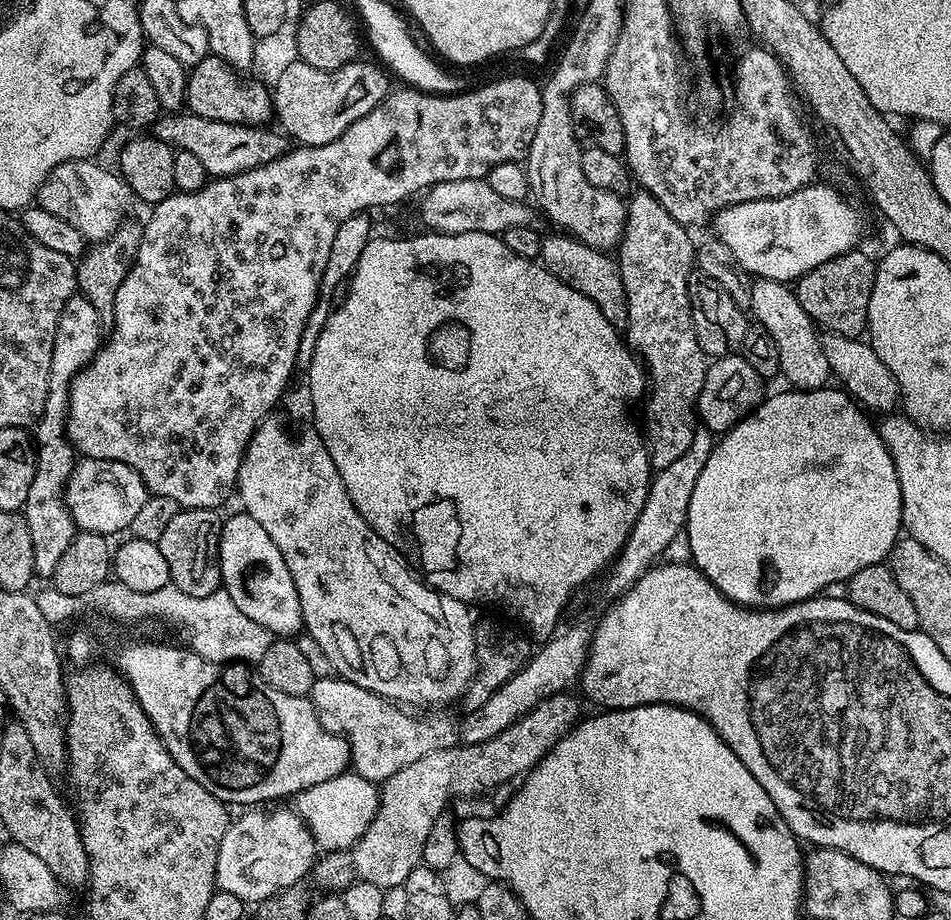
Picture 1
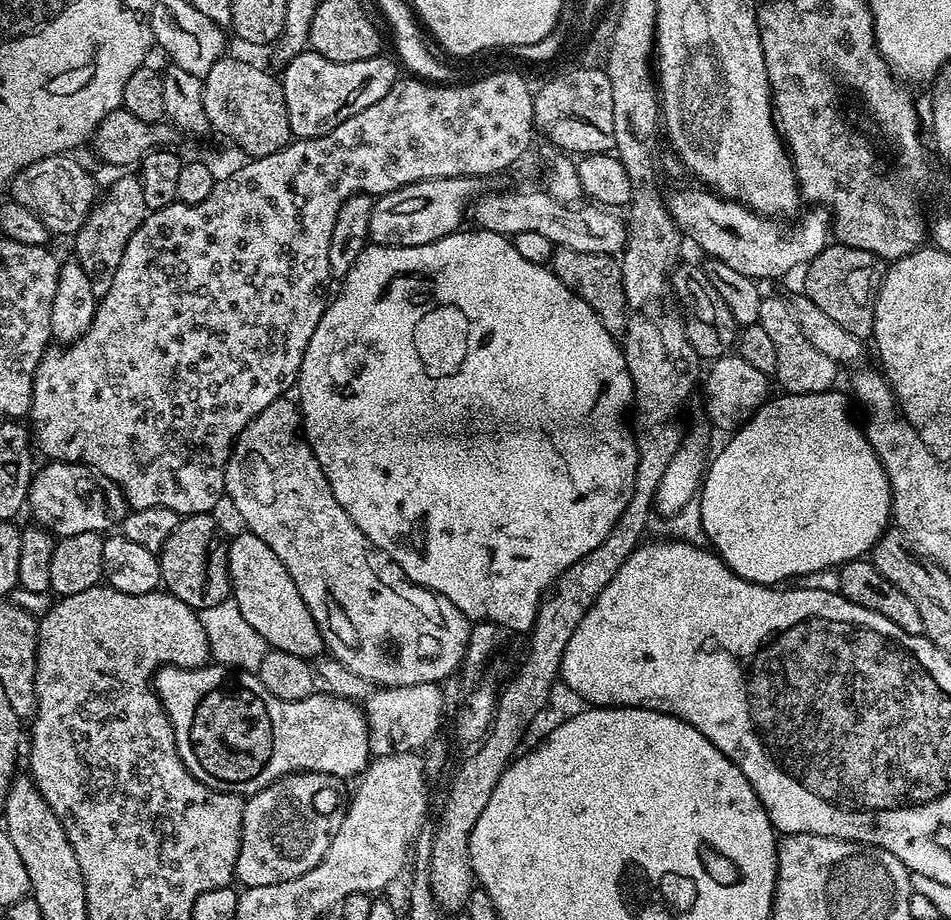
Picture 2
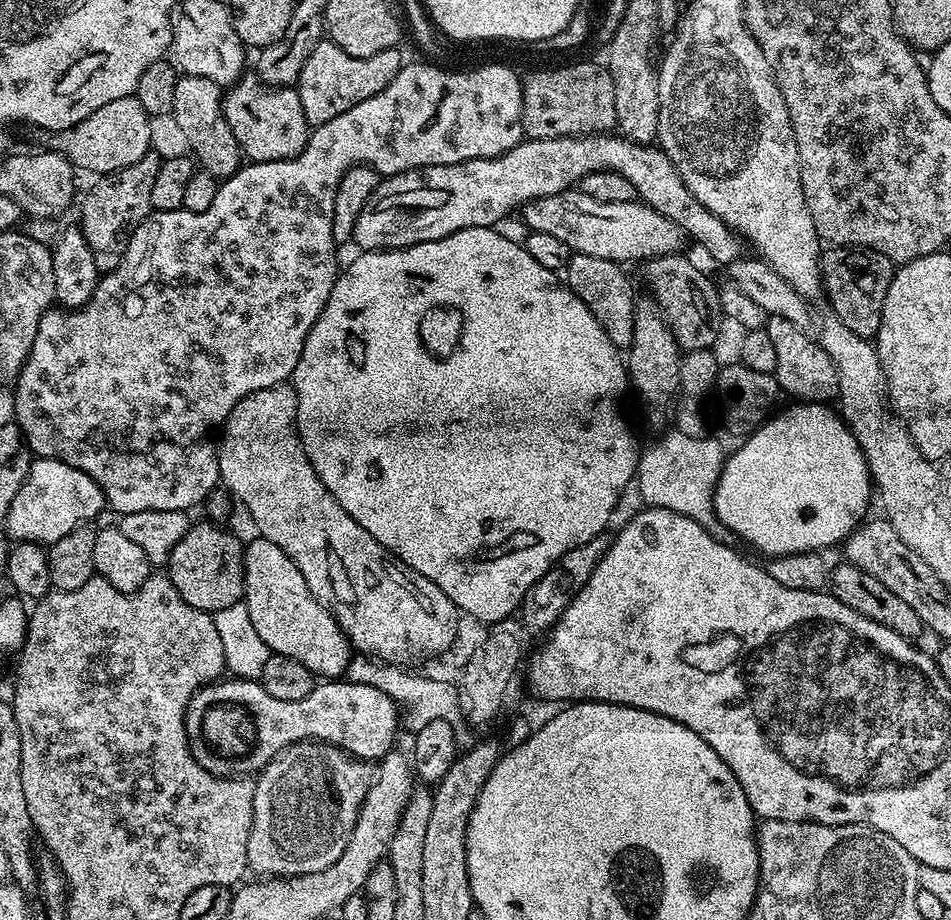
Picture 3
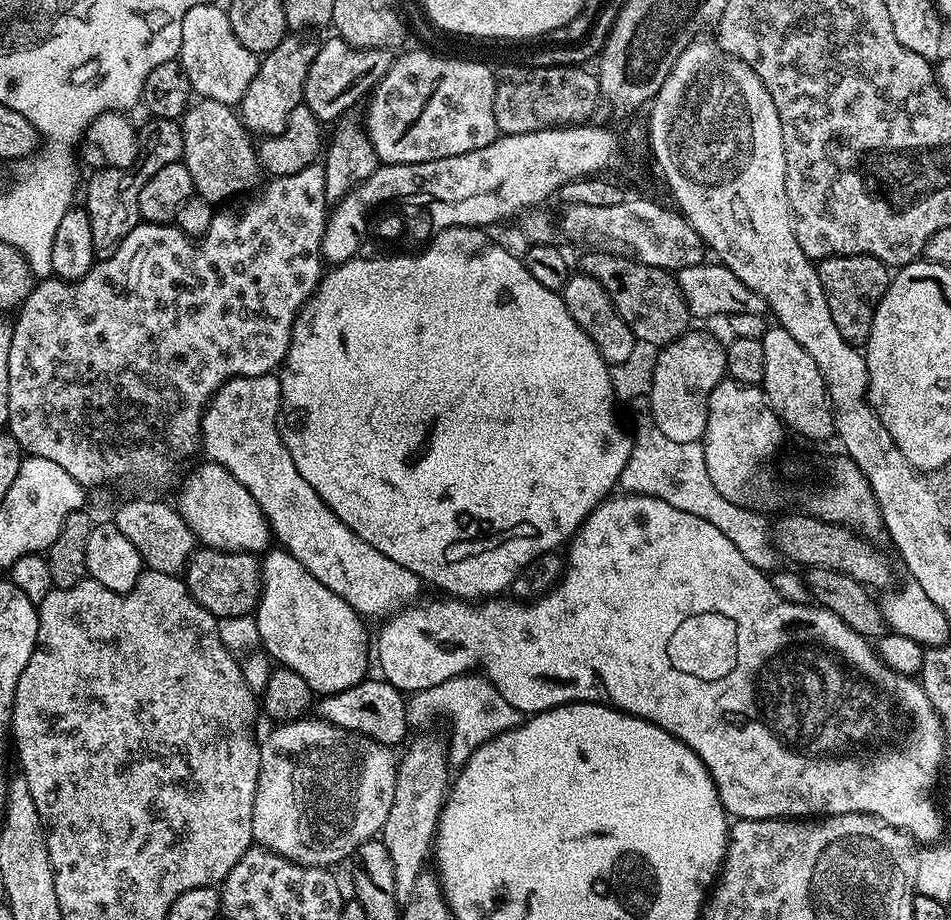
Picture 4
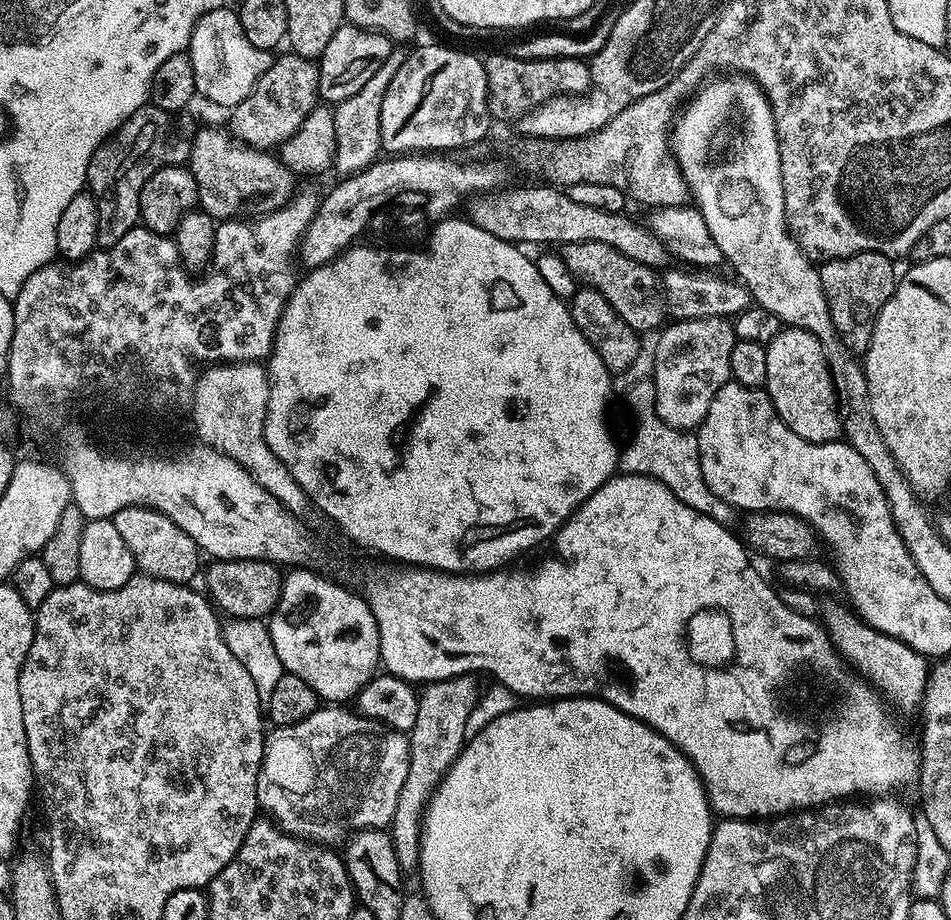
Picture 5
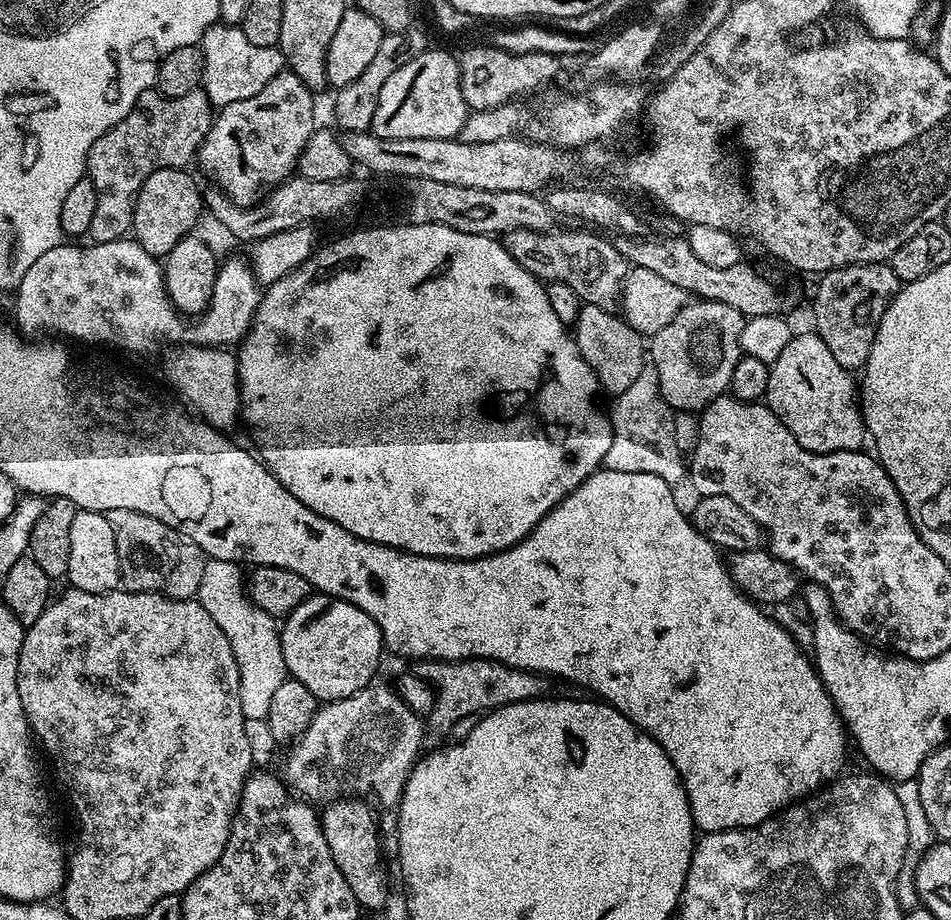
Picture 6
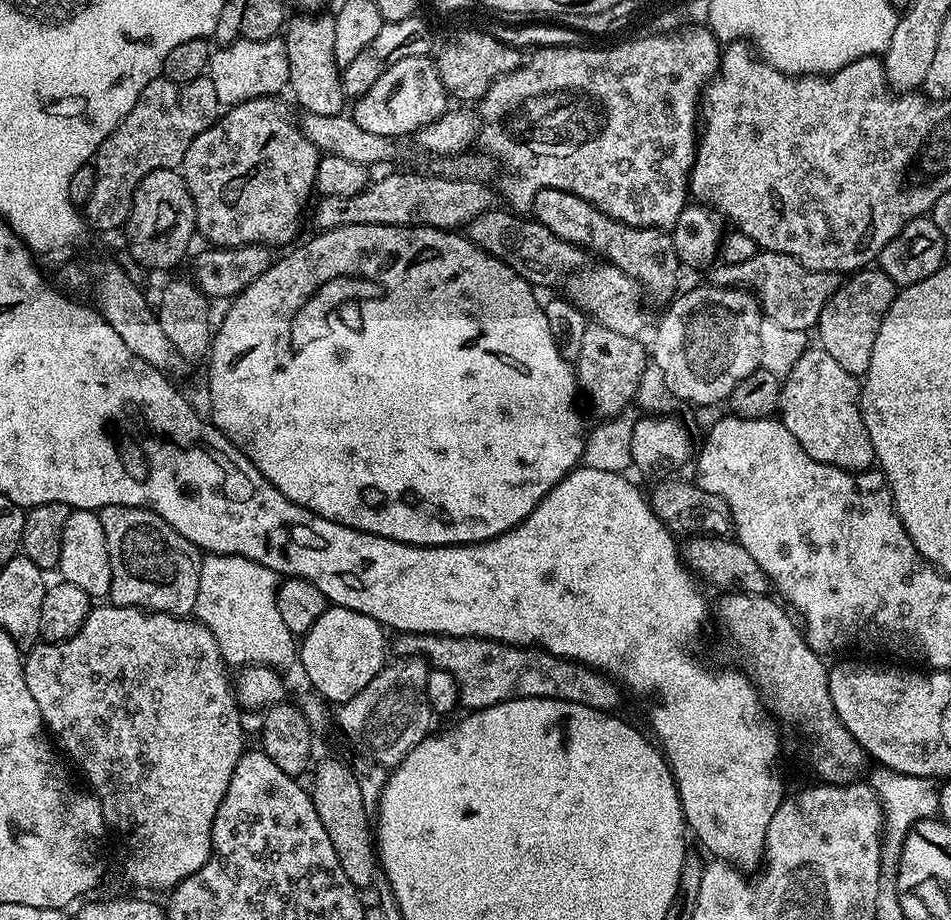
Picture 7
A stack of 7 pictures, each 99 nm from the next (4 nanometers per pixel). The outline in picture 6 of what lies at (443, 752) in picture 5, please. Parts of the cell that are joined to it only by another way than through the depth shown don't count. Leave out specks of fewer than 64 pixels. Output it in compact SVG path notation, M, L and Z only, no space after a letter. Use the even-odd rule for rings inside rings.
M466 660L436 662L431 665L431 683L436 689L436 701L427 713L426 724L436 732L450 733L468 716L475 716L523 700L539 700L545 695L549 681L534 672L523 672L500 664L497 660Z

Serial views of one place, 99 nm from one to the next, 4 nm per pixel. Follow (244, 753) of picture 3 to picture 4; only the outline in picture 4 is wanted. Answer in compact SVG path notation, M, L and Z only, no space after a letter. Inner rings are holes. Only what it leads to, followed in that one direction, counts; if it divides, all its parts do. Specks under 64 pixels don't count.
M365 678L346 690L325 695L321 699L324 701L320 704L319 715L330 724L336 724L347 732L359 732L361 736L369 736L379 744L403 745L404 735L410 731L405 693L383 678L372 679Z

